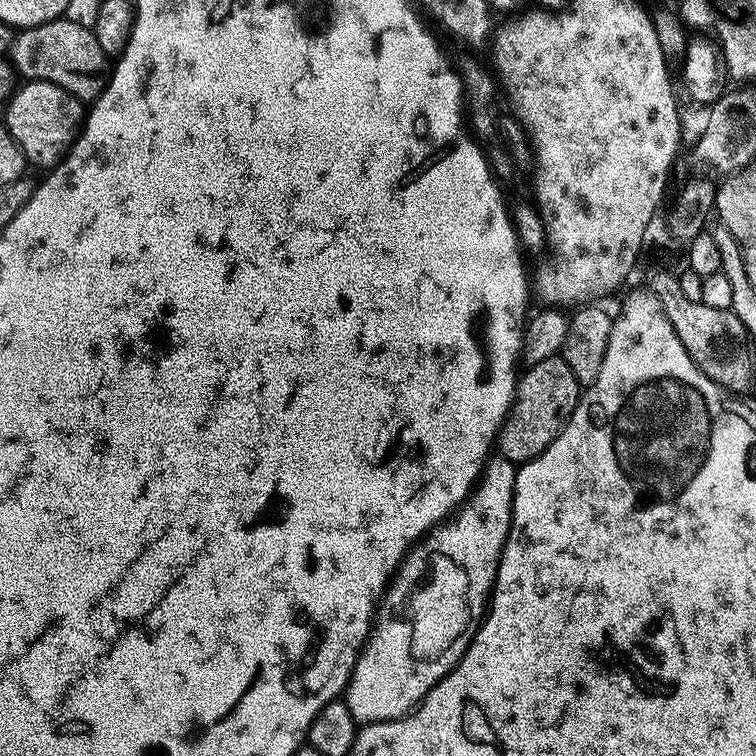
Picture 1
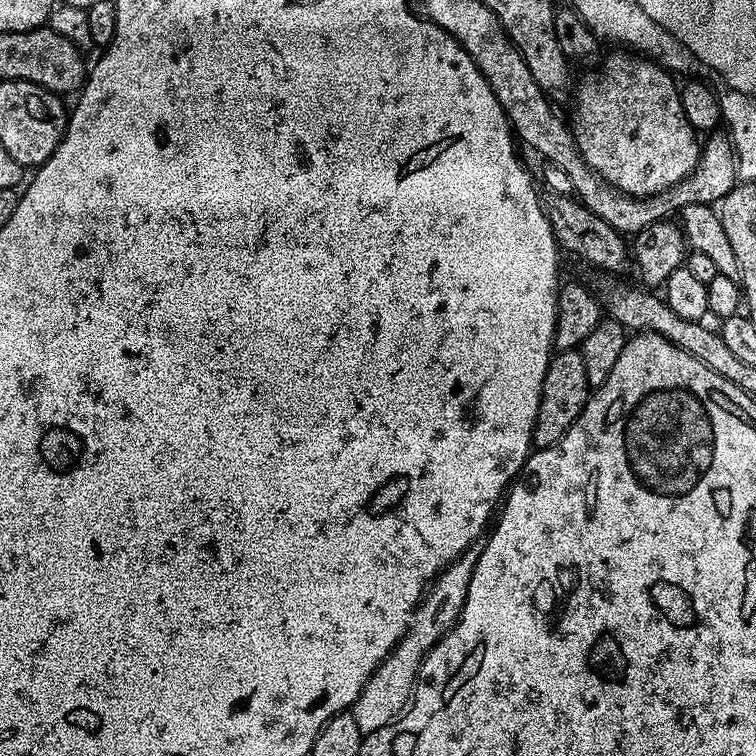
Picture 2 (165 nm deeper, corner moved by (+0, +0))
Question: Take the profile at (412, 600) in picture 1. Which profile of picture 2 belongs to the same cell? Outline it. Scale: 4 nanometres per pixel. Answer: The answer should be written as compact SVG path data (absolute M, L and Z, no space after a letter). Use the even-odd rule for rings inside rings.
M479 547L468 548L428 585L406 634L396 643L395 650L374 670L362 694L358 694L351 706L350 711L354 722L358 722L358 730L365 734L382 730L387 724L396 723L407 709L414 695L416 675L426 654L460 619L460 611L466 602L466 590L470 590L470 578L479 557Z

